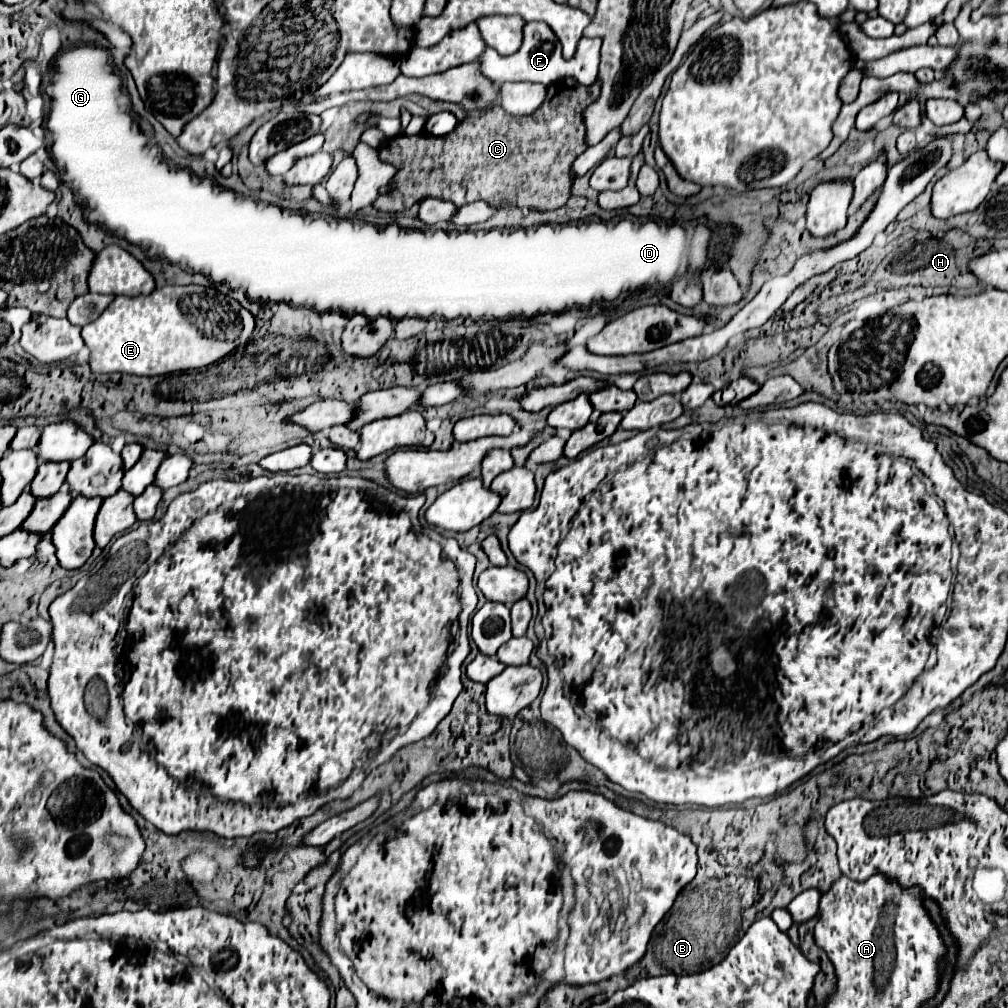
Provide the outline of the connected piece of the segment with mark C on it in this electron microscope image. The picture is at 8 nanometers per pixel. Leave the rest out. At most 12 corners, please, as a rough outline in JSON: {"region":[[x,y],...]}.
{"region":[[575,78],[531,116],[493,106],[445,136],[383,140],[373,206],[425,198],[549,212],[587,150]]}

